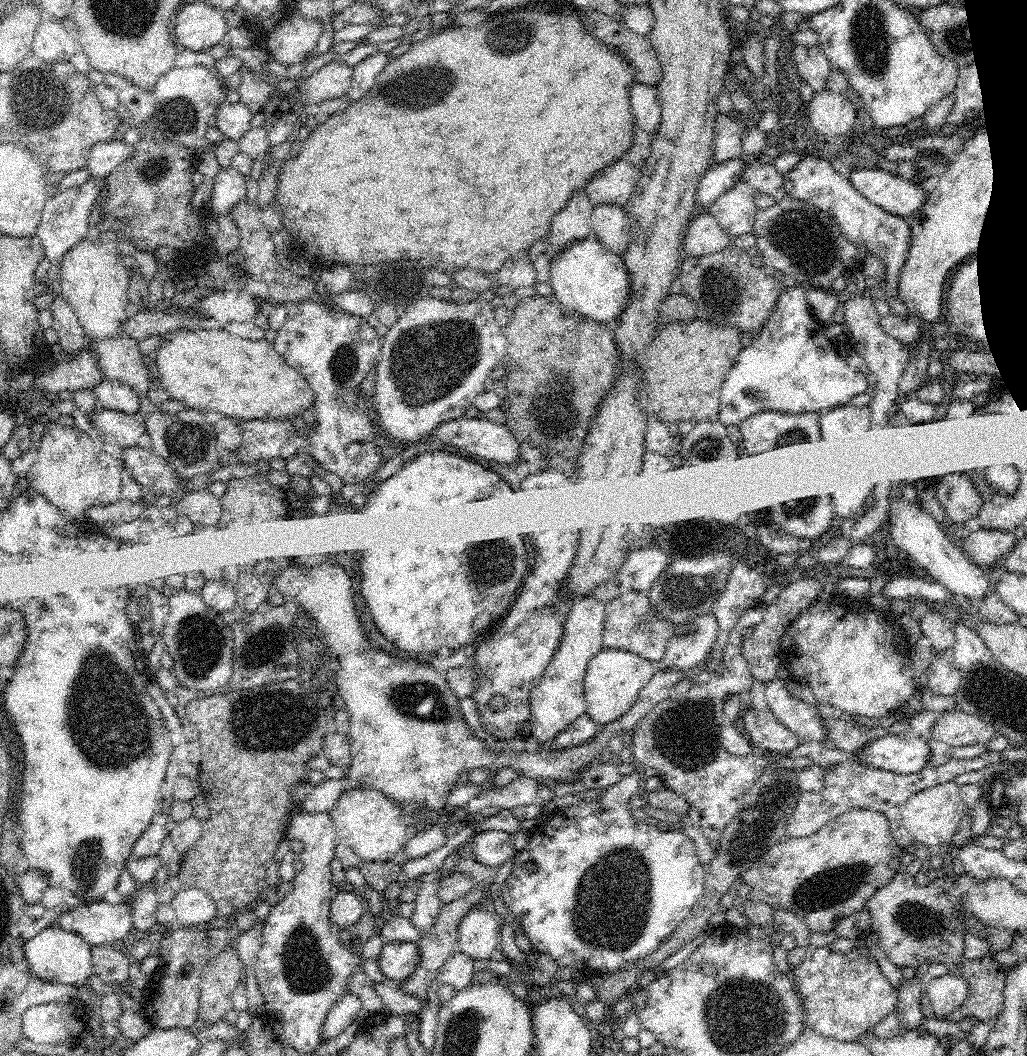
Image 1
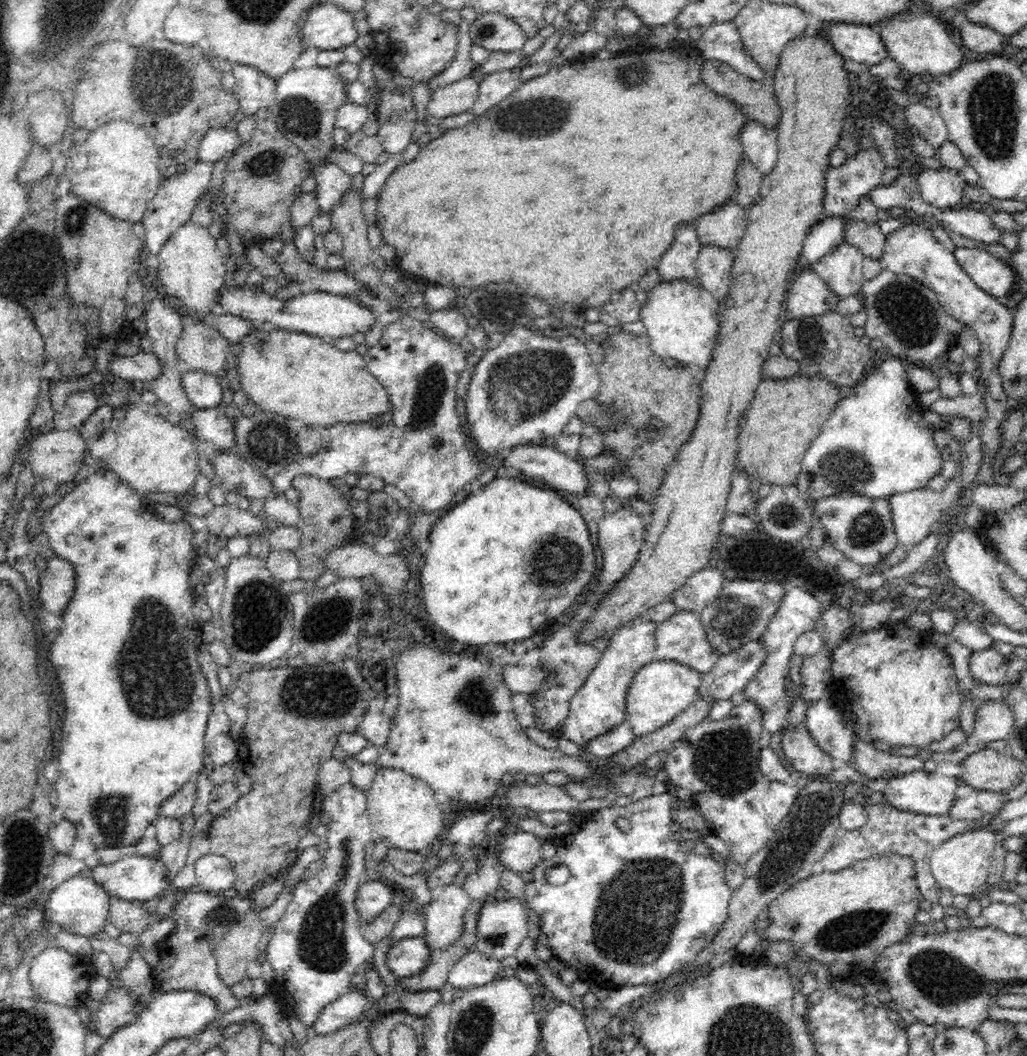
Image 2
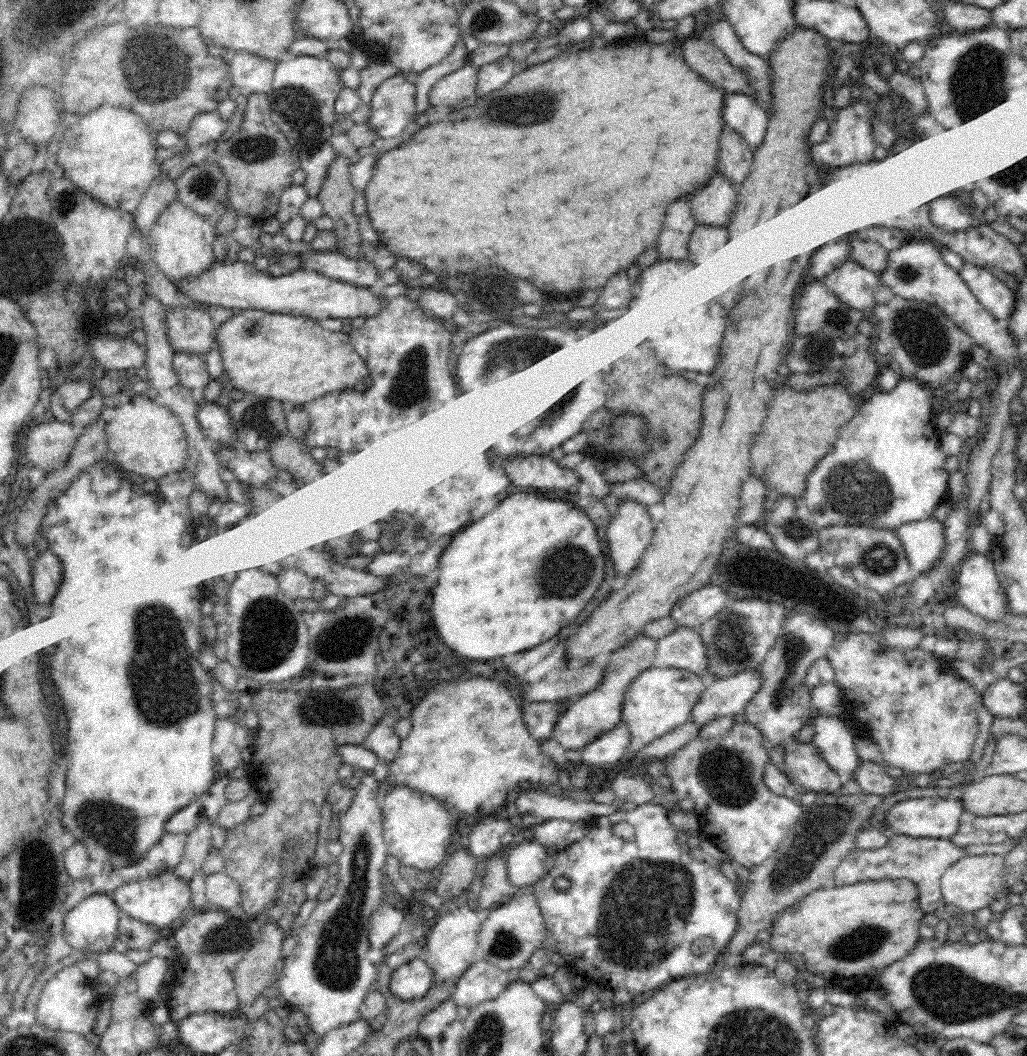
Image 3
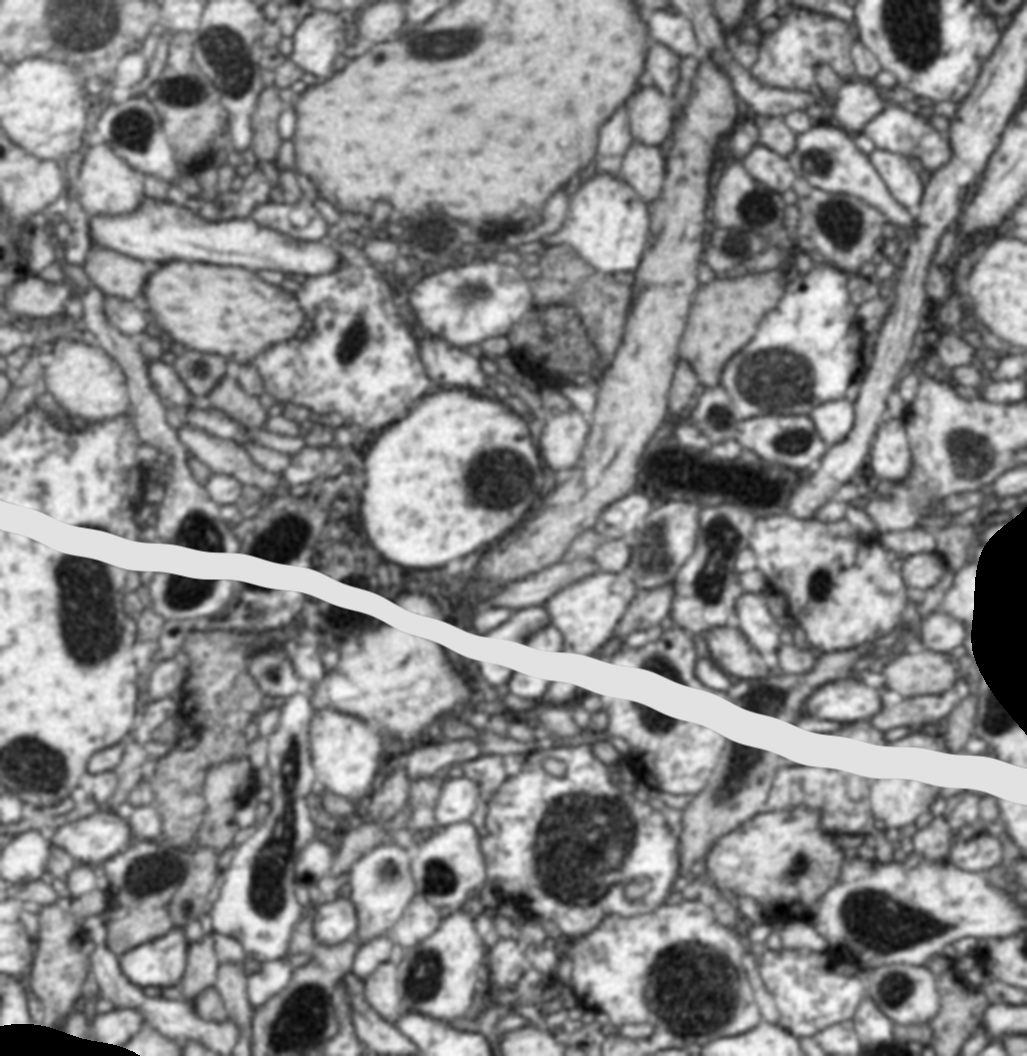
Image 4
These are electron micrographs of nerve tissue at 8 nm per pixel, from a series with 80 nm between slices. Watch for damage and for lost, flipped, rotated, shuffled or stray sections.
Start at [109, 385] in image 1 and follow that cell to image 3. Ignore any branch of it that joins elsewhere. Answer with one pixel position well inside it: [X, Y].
[191, 370]

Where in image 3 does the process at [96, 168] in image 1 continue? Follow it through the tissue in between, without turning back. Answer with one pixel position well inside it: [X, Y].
[206, 127]

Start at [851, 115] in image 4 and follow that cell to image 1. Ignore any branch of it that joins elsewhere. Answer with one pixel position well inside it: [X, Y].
[830, 113]

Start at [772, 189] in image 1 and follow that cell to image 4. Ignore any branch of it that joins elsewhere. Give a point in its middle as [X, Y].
[774, 134]

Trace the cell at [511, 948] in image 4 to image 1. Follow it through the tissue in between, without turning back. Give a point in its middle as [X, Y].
[564, 1042]

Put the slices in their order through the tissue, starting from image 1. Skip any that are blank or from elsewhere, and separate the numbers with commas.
1, 2, 3, 4

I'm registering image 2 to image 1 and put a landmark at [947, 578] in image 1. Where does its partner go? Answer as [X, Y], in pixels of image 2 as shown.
[1005, 622]

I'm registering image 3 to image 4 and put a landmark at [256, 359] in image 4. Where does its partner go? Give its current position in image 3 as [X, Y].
[310, 406]

